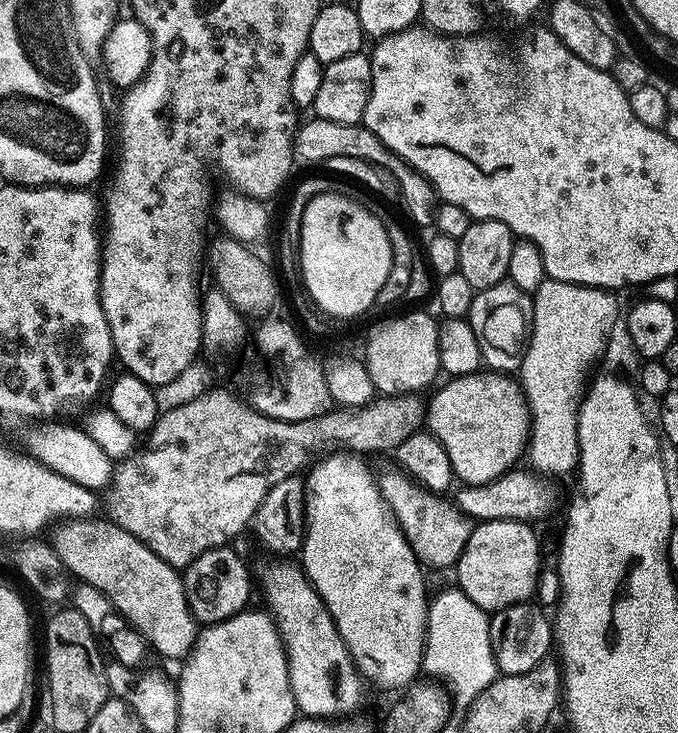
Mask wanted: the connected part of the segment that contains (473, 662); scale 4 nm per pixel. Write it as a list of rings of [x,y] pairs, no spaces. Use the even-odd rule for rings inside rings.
[[[451,587],[437,596],[435,593],[428,605],[428,633],[424,636],[422,668],[431,677],[446,681],[451,691],[457,697],[460,695],[464,702],[471,702],[498,677],[490,642],[490,616],[470,602],[459,587]]]

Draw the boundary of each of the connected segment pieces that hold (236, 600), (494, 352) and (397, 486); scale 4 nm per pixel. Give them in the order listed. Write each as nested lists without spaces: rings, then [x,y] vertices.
[[[232,546],[211,548],[183,569],[184,593],[193,616],[201,625],[217,624],[249,607],[248,595],[252,588],[254,592],[254,584],[248,581],[248,568],[234,549]]]
[[[507,282],[479,289],[473,295],[472,305],[466,319],[468,325],[474,330],[474,338],[478,338],[483,363],[494,372],[515,373],[524,361],[524,354],[528,351],[528,338],[532,334],[532,296],[518,286]]]
[[[393,469],[379,475],[379,490],[415,556],[428,568],[453,567],[469,540],[471,521],[453,501],[446,502],[445,495],[423,487],[401,469]]]

